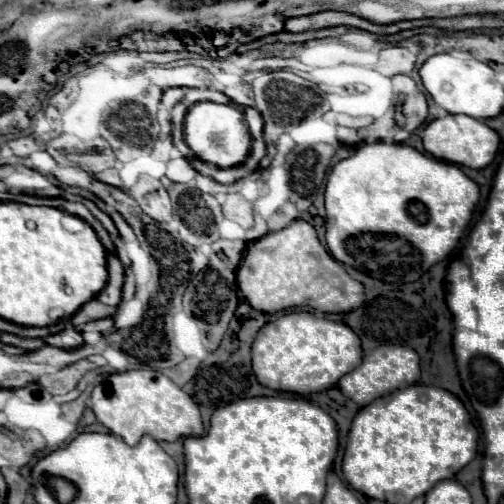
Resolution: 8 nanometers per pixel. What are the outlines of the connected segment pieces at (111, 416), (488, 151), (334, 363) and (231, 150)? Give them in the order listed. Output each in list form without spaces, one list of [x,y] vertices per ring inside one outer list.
[[[129,370],[111,374],[93,388],[91,410],[111,434],[121,436],[129,446],[135,446],[145,434],[165,442],[203,434],[201,414],[193,398],[157,370]]]
[[[447,114],[445,118],[437,118],[425,126],[423,148],[439,160],[479,170],[493,162],[499,148],[499,136],[495,130],[491,130],[487,124],[483,124],[477,118],[471,118],[465,114]]]
[[[287,312],[267,322],[251,346],[251,362],[257,382],[293,394],[313,394],[333,388],[341,376],[355,370],[361,362],[361,340],[343,322],[319,318],[313,312]]]
[[[215,102],[193,104],[187,110],[183,134],[185,134],[185,142],[197,154],[197,158],[219,168],[231,168],[241,164],[251,148],[251,134],[249,128],[245,126],[243,114],[237,108],[225,104],[215,104]]]

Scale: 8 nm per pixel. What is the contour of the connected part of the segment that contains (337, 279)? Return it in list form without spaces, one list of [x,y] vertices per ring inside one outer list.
[[[295,220],[287,228],[251,242],[237,270],[237,284],[255,310],[271,314],[301,304],[339,314],[357,310],[365,300],[363,284],[353,280],[345,266],[321,246],[315,228],[305,220]]]

